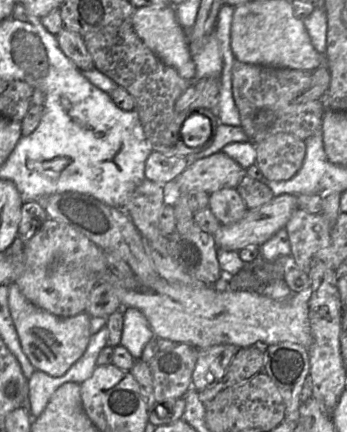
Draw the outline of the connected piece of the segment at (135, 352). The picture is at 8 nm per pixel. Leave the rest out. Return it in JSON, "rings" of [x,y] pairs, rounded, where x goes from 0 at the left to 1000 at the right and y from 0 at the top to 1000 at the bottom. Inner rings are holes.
{"rings":[[[380,711],[352,718],[354,759],[346,799],[360,803],[389,833],[398,833],[415,801],[444,782],[444,771],[406,720]]]}

